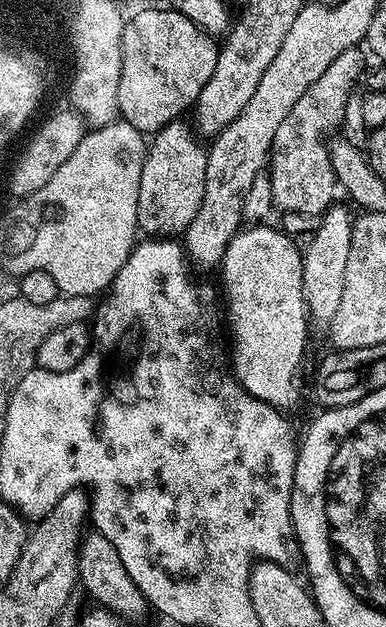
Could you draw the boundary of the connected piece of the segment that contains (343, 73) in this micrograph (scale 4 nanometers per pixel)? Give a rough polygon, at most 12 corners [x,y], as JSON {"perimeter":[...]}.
{"perimeter":[[338,54],[274,135],[277,209],[316,218],[338,185],[320,135],[341,123],[364,68]]}

